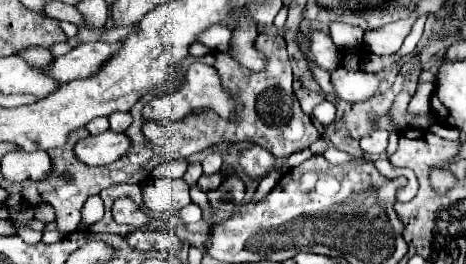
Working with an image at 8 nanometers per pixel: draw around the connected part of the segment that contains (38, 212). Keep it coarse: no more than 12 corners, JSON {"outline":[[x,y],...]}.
{"outline":[[37,204],[35,218],[49,224],[55,212],[49,204]]}

